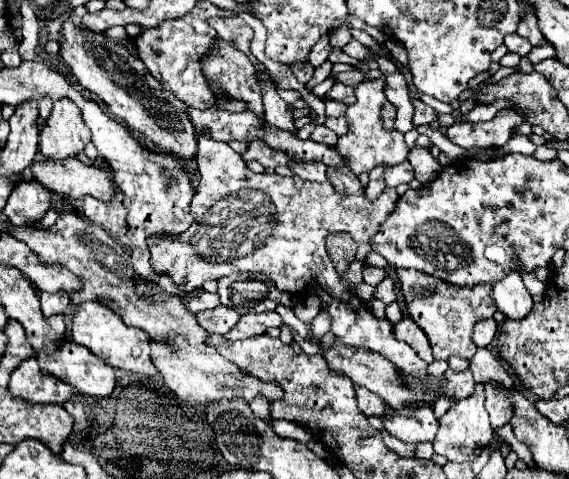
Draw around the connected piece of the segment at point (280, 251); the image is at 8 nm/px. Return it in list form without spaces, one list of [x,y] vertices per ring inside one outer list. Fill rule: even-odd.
[[[202,130],[198,136],[198,154],[196,154],[196,162],[198,162],[198,170],[200,170],[200,184],[196,188],[196,194],[194,194],[192,206],[190,206],[190,214],[194,216],[194,222],[190,224],[190,228],[184,234],[180,234],[180,238],[152,238],[152,242],[148,242],[150,252],[152,252],[154,270],[168,274],[186,292],[200,290],[206,280],[218,280],[224,274],[258,272],[258,274],[266,274],[280,292],[286,292],[292,296],[316,294],[322,300],[320,302],[322,312],[330,314],[330,318],[332,318],[330,330],[342,340],[342,344],[382,354],[384,358],[394,362],[402,370],[402,374],[410,376],[406,380],[424,378],[424,382],[432,382],[432,386],[442,386],[442,380],[438,380],[426,372],[428,364],[424,360],[420,360],[418,354],[406,342],[396,340],[394,324],[388,318],[376,318],[368,310],[368,306],[352,292],[352,286],[362,282],[364,258],[372,252],[370,238],[378,232],[380,224],[388,218],[388,214],[396,206],[396,200],[398,200],[396,190],[386,188],[376,200],[368,200],[366,196],[344,198],[344,196],[336,194],[328,182],[318,184],[318,182],[302,180],[298,176],[288,178],[288,176],[278,176],[278,174],[272,174],[272,176],[270,174],[252,174],[248,168],[242,168],[242,176],[240,176],[236,166],[238,168],[246,166],[244,160],[234,160],[232,162],[234,174],[230,174],[230,176],[226,174],[226,180],[224,180],[224,158],[242,158],[242,156],[238,152],[234,152],[226,142],[212,140],[208,136],[208,130]],[[332,232],[348,232],[358,244],[356,260],[352,262],[350,270],[344,272],[344,282],[342,282],[342,276],[334,270],[334,266],[326,254],[326,246],[324,246],[324,238]]]

